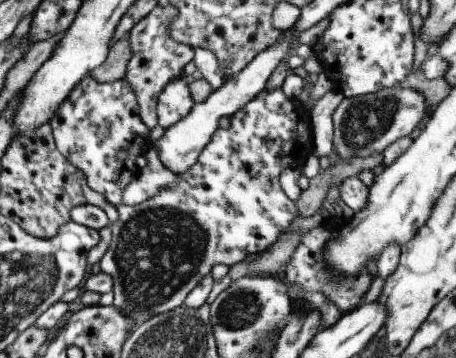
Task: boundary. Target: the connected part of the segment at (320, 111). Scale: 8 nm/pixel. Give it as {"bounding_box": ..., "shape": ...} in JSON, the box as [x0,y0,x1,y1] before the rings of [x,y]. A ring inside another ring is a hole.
{"bounding_box":[310,89,344,159],"shape":[[[331,89],[316,101],[310,111],[312,154],[318,159],[322,156],[330,156],[335,148],[332,142],[334,132],[332,115],[342,99],[344,99],[342,93]]]}

